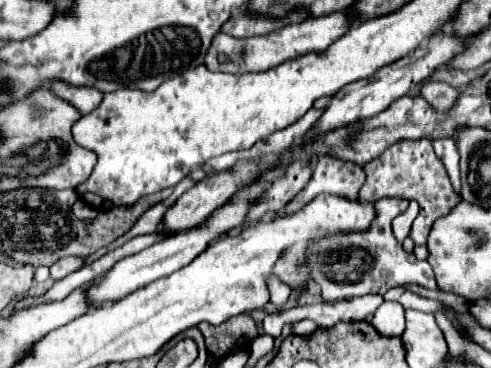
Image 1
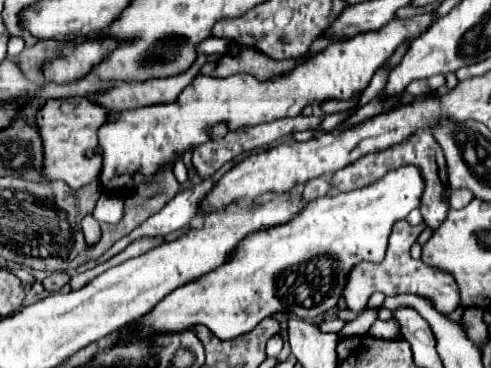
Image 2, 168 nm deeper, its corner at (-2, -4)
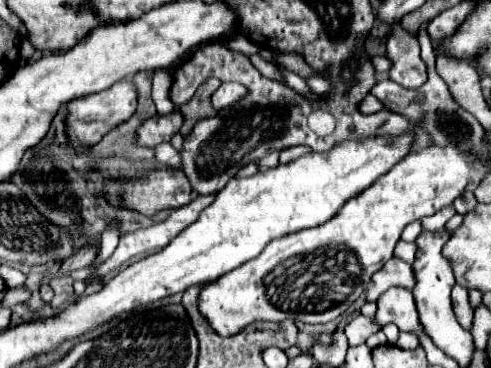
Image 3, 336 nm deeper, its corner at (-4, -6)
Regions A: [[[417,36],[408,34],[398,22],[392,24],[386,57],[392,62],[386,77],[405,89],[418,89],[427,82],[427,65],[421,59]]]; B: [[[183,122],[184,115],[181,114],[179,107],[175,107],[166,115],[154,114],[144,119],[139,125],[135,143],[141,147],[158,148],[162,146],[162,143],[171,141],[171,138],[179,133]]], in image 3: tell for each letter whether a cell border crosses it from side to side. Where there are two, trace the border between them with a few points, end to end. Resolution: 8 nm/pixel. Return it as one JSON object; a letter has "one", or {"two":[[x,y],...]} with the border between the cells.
{"A":"one","B":"one"}

